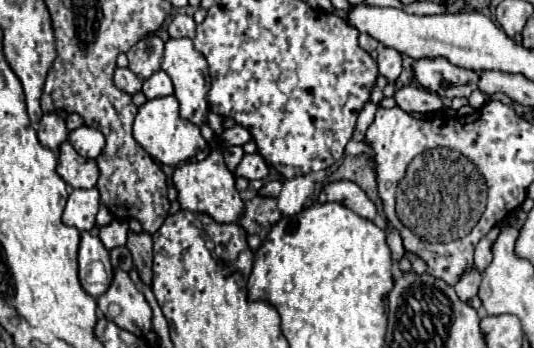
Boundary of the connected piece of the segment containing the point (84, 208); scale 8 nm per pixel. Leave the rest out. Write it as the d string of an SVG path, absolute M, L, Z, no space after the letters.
M73 190L63 210L63 224L75 226L77 230L93 230L95 214L99 208L99 192L91 190Z

